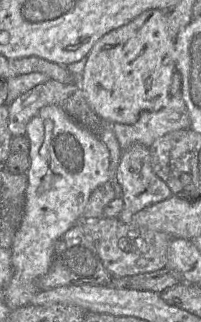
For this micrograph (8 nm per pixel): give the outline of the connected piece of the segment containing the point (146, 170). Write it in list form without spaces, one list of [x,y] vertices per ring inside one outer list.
[[[140,143],[122,152],[117,181],[124,201],[119,220],[125,224],[130,224],[137,212],[173,195],[167,184],[153,171],[149,148]]]

